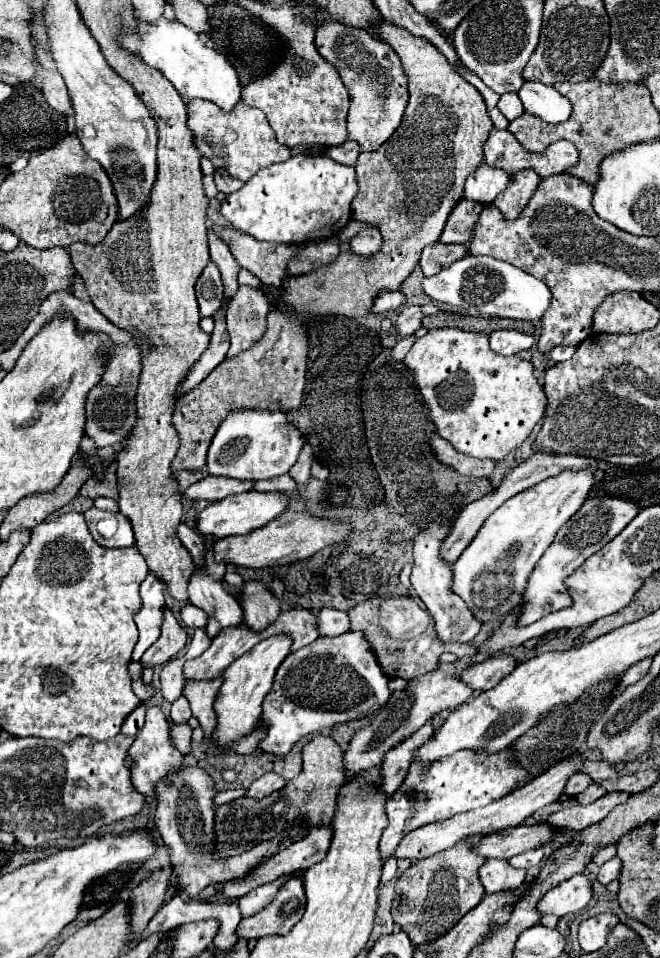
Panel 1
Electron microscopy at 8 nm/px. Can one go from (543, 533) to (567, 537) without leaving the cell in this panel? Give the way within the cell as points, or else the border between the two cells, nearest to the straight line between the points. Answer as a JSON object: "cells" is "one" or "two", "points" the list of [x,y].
{"cells":"two","points":[[545,554],[548,546],[554,541],[558,530],[561,530],[562,526],[565,526],[566,522],[569,522],[571,518]]}

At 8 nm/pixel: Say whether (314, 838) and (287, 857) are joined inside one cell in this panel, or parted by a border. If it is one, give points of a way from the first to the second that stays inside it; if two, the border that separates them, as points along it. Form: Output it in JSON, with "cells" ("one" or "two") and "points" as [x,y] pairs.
{"cells":"one","points":[[299,845]]}

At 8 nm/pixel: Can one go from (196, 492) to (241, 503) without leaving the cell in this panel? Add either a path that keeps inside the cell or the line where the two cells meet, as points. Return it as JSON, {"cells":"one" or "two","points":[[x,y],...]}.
{"cells":"two","points":[[214,502],[219,502],[220,500],[227,498],[228,496],[249,492],[252,489]]}

